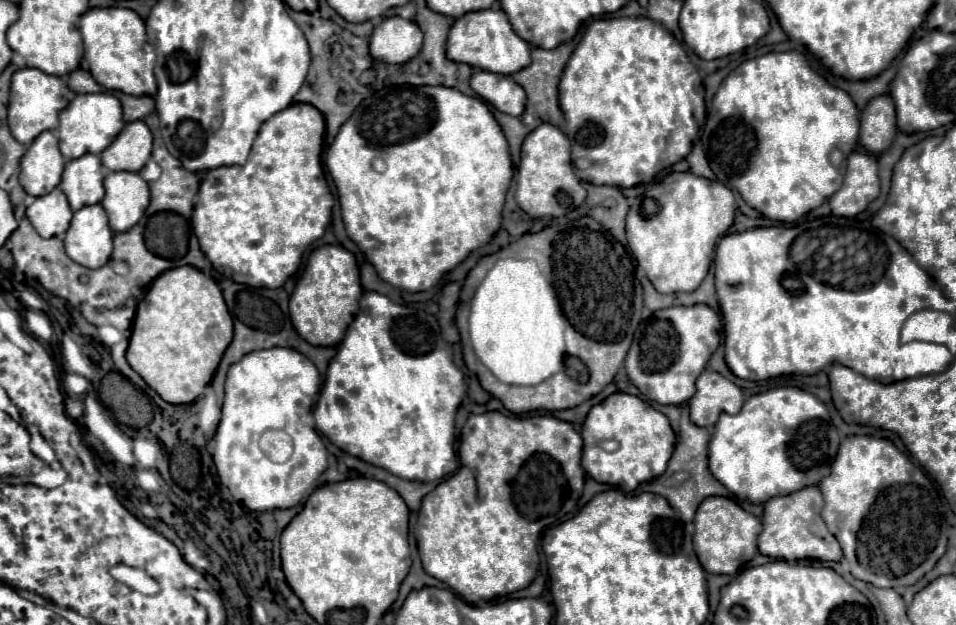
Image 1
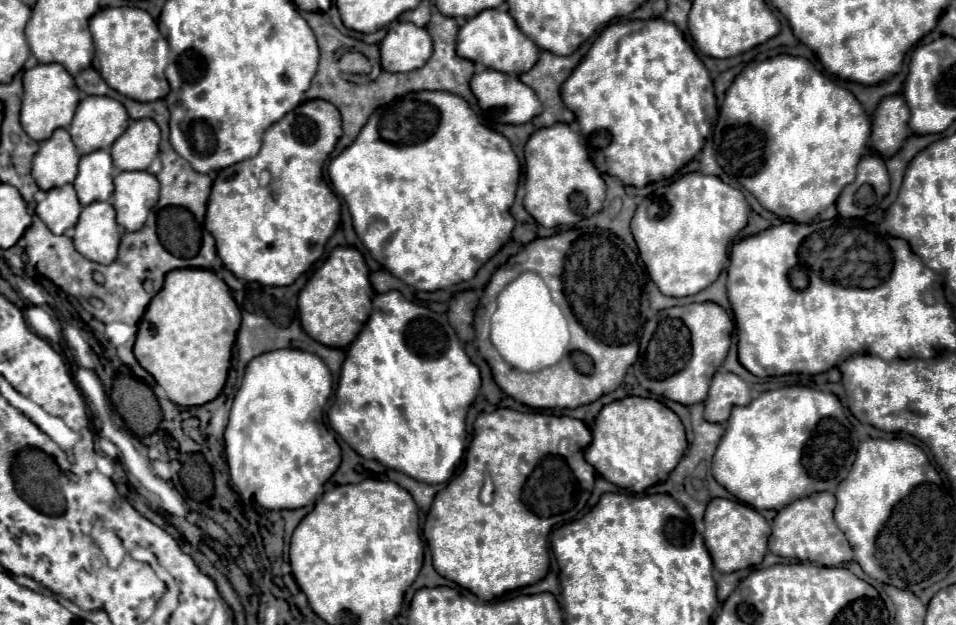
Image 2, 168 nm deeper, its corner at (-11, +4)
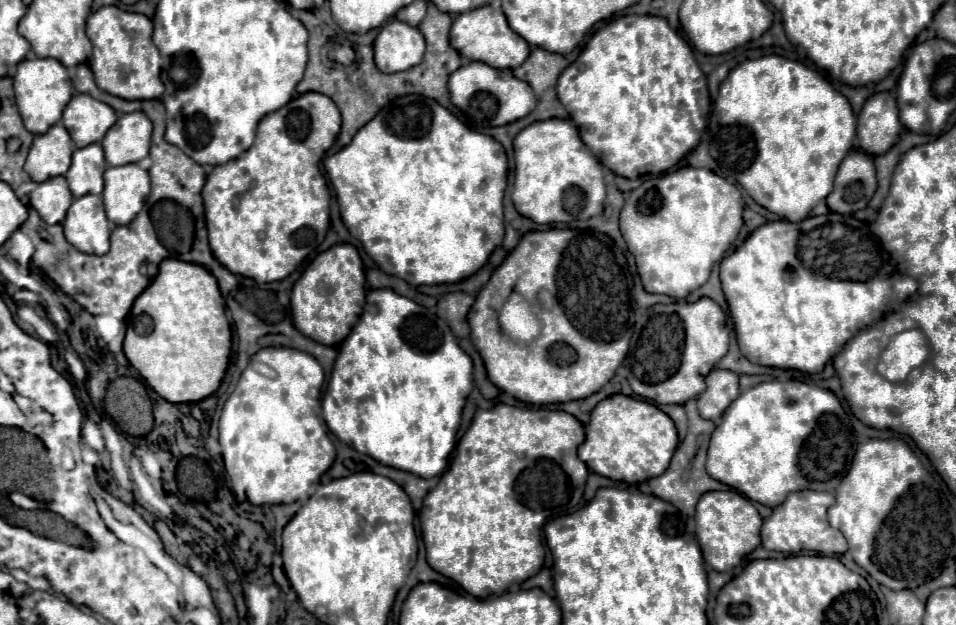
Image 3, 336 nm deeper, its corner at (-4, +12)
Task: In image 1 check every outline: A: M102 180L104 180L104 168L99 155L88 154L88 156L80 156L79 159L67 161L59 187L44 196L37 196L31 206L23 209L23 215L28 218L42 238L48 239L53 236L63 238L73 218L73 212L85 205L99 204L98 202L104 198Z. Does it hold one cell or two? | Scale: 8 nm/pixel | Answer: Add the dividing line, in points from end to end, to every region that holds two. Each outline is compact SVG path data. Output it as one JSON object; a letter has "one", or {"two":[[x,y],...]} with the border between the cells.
{"A":{"two":[[59,187],[67,199],[67,204],[73,211]]}}

